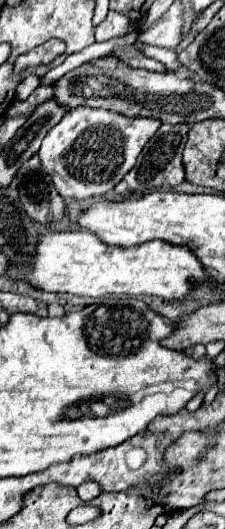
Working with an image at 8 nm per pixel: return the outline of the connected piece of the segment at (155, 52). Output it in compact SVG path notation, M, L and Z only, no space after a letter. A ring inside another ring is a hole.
M135 42L136 49L141 51L145 56L154 58L166 67L167 72L173 72L182 67L178 61L178 53L175 50L168 50L156 46L143 45L142 43Z

